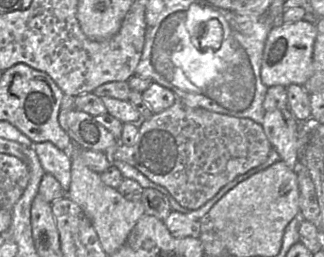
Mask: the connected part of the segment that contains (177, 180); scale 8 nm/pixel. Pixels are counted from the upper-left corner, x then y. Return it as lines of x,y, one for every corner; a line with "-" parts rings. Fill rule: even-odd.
176,99
169,108
154,113
140,123
133,145
118,144
108,152
108,155
112,160
132,165
152,182
165,187
181,206
198,209
237,176
264,163
271,150
272,145
262,124
249,118
238,118
201,107
191,107

